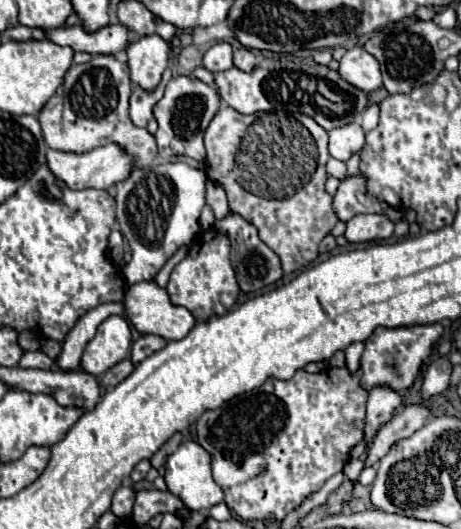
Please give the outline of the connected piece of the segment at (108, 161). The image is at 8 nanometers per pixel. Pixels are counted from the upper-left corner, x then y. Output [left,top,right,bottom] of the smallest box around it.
[46,144,134,190]

